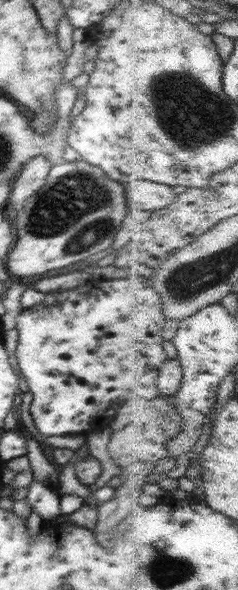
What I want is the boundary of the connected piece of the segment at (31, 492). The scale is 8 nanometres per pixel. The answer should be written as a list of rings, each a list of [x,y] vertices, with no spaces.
[[[33,480],[27,489],[25,501],[44,522],[56,519],[60,513],[60,494],[57,489],[43,480]]]

